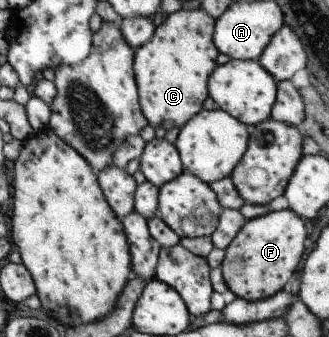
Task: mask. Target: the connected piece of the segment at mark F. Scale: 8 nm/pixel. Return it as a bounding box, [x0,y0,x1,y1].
[221,209,306,302]

